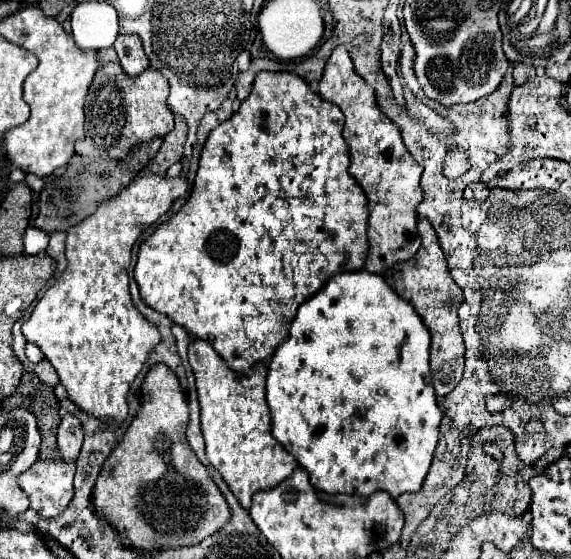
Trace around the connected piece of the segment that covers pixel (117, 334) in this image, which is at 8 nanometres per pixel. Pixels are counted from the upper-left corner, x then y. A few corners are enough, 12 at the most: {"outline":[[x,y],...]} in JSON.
{"outline":[[142,176],[72,226],[22,324],[86,414],[120,424],[160,332],[128,292],[186,178]]}

